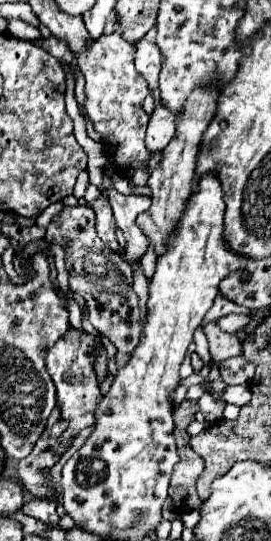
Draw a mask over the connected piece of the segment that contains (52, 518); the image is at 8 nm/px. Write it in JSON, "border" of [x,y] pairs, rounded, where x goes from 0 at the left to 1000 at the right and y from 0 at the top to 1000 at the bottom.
{"border":[[[114,924],[85,935],[85,946],[100,946],[100,954],[122,954],[122,957],[181,965],[181,969],[218,965],[218,954],[203,950],[203,928],[196,924]]]}

